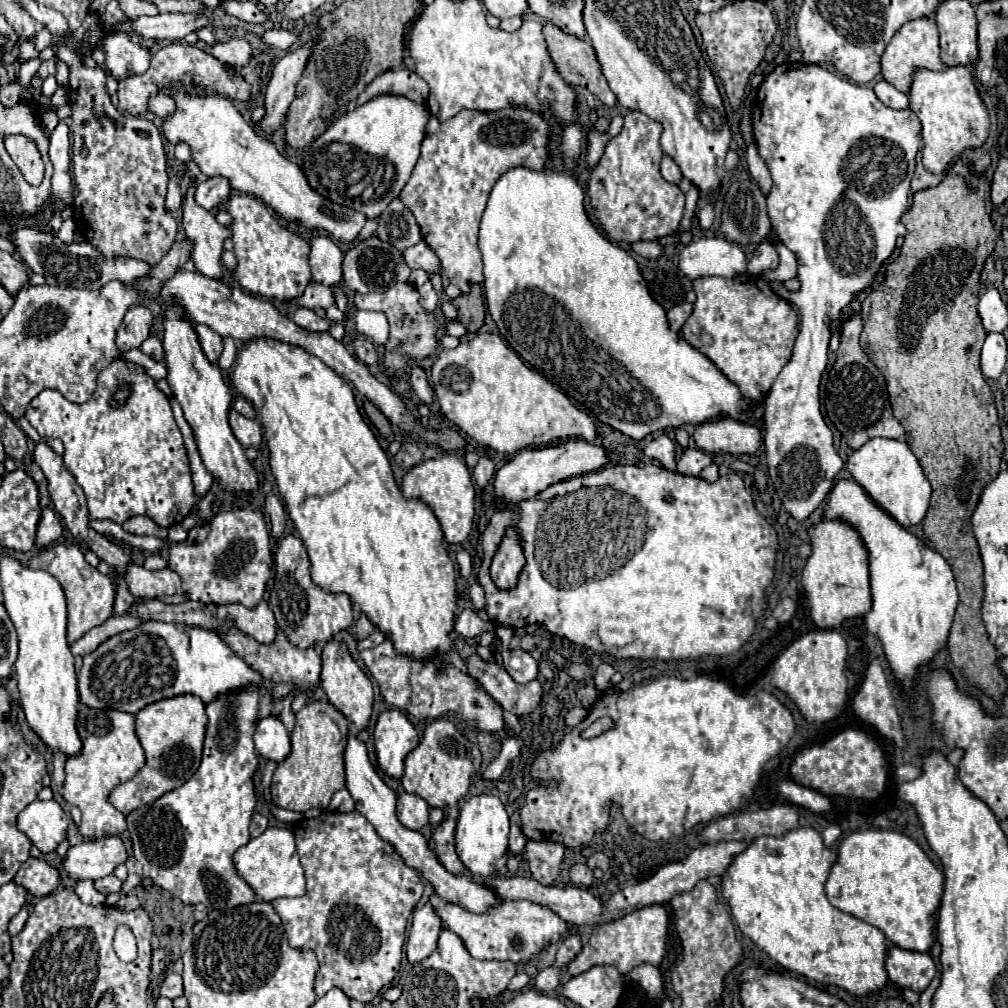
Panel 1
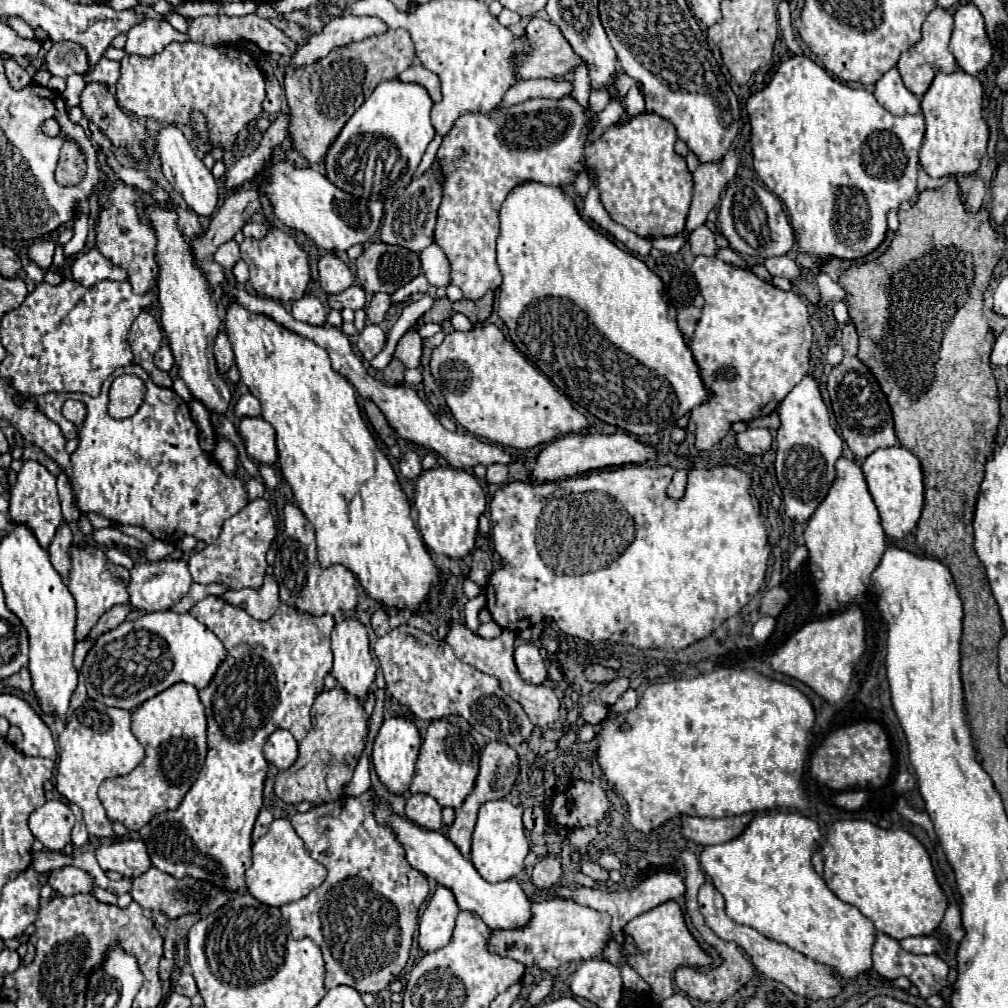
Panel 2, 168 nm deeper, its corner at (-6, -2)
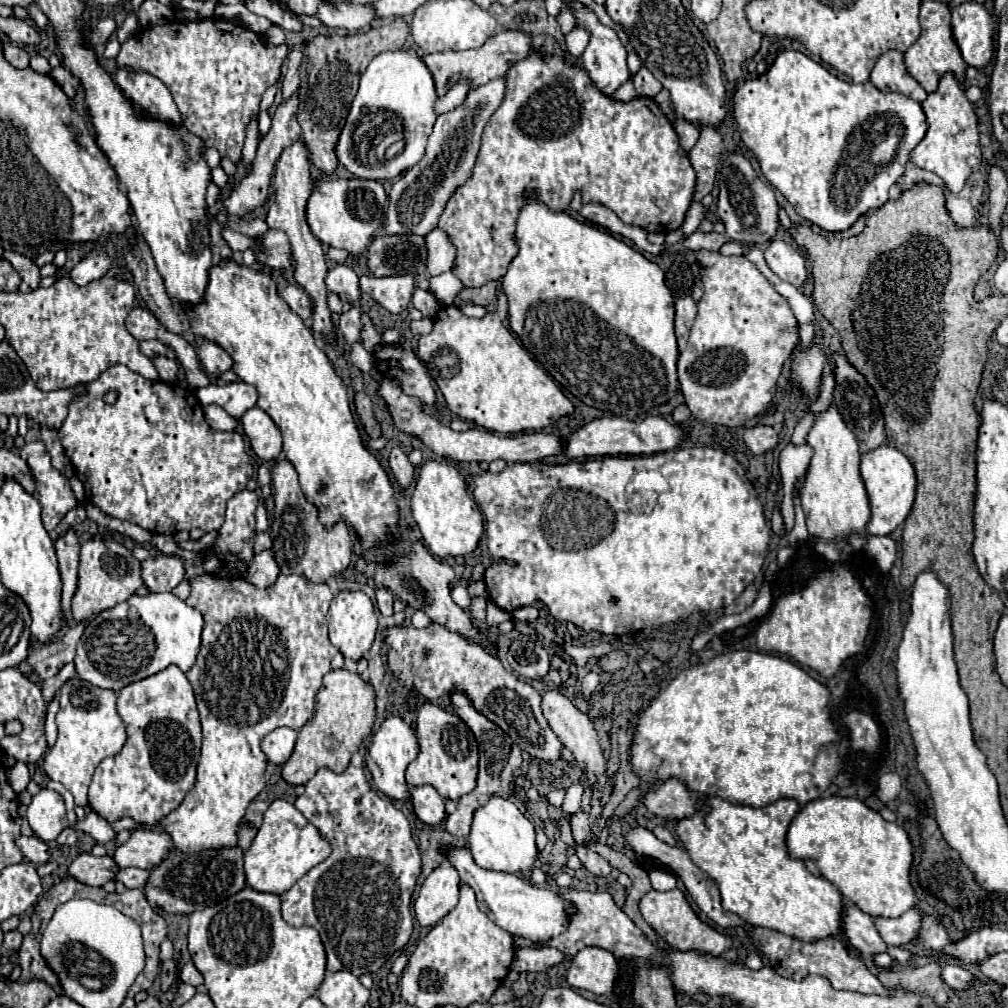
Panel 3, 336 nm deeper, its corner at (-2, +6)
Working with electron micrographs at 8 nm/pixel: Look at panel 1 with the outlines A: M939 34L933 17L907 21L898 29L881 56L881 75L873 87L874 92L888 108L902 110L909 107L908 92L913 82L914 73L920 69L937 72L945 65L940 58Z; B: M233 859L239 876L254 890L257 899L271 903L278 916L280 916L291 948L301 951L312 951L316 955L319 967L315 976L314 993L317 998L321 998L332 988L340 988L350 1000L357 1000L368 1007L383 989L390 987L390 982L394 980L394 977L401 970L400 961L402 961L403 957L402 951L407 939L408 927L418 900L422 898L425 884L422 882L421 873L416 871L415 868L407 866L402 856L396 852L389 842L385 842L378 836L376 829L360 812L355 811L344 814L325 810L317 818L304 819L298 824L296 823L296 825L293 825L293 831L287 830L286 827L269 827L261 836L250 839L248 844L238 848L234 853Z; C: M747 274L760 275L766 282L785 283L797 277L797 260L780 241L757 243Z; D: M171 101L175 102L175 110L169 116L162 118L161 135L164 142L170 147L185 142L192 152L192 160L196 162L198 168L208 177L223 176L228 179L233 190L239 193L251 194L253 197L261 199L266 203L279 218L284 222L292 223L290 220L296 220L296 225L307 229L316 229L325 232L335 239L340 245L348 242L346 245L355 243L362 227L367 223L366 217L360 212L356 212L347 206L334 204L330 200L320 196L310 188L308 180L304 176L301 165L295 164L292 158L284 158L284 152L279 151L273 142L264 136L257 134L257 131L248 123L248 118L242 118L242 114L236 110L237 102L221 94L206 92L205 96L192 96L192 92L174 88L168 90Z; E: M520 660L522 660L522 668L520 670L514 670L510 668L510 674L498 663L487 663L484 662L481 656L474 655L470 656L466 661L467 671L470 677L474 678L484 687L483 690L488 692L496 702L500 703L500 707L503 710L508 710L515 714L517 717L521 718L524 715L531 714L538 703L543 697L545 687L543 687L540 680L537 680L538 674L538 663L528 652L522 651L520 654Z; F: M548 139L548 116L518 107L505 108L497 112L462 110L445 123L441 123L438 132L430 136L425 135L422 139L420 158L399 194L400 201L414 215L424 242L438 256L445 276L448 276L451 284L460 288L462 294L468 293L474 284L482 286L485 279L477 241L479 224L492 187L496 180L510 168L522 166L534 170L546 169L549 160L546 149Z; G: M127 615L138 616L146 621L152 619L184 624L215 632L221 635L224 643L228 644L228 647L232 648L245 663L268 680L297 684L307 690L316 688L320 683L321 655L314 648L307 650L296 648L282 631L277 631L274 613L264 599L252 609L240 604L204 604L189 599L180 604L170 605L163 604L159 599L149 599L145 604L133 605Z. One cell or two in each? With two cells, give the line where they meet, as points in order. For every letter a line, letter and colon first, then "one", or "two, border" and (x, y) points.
A: two, border (880, 78), (882, 77), (906, 95)
B: two, border (293, 831), (295, 848), (304, 872), (305, 891), (299, 896), (277, 897), (271, 903)
C: two, border (773, 241), (773, 246), (778, 254), (777, 265), (763, 270), (760, 274)
D: one
E: two, border (510, 674), (519, 683), (535, 679)
F: one
G: two, border (277, 631), (273, 642), (268, 644), (260, 643), (234, 627), (226, 629), (221, 634)

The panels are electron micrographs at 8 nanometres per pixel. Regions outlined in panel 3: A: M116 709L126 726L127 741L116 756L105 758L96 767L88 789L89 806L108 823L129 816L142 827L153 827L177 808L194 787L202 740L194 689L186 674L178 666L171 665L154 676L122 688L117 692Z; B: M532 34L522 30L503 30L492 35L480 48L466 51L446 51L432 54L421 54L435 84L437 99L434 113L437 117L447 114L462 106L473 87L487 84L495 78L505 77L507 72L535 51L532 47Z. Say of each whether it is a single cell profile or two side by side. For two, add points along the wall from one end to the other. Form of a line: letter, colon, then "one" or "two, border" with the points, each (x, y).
A: one
B: two, border (473, 86), (468, 78), (459, 79), (443, 95), (437, 97)

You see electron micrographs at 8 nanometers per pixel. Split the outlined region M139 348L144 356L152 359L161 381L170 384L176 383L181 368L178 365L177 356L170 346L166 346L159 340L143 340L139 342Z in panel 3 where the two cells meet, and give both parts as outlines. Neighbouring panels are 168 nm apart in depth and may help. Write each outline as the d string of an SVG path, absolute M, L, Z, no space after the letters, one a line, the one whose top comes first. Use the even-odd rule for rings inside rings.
M143 340L142 342L139 342L139 348L140 352L150 359L158 356L166 356L166 358L177 359L174 350L159 340Z
M158 356L151 359L156 367L156 371L158 371L161 381L170 384L176 383L179 378L179 370L181 370L177 359L166 358L166 356Z

